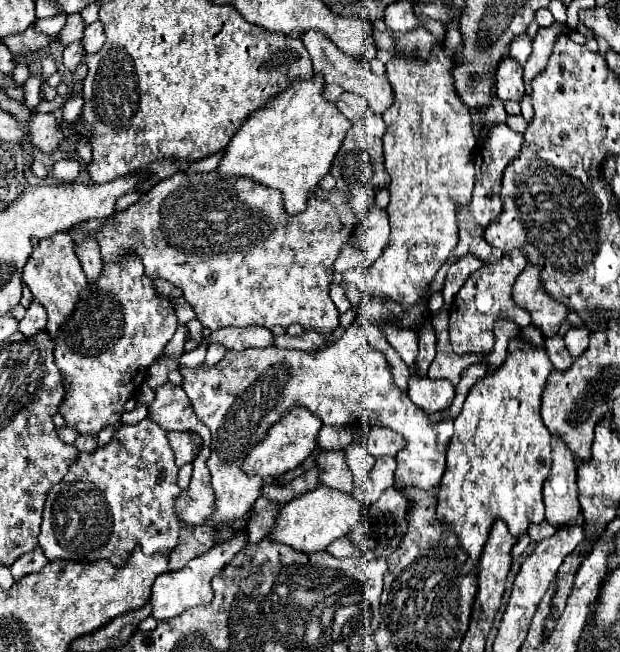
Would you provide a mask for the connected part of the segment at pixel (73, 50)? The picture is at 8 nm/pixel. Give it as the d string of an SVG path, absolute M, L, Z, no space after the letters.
M80 42L68 44L68 46L64 48L62 62L64 62L64 66L66 66L70 72L74 72L74 70L76 70L76 66L78 66L80 58L82 58L82 44L80 44Z

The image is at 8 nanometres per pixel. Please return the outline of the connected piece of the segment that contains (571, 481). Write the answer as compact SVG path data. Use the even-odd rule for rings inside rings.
M552 438L552 470L544 482L546 520L554 528L568 526L580 514L576 494L576 462L568 444L560 438Z

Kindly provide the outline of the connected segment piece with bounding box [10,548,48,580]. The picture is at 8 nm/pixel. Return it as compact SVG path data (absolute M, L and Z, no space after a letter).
M34 548L32 552L22 554L22 556L10 566L10 572L12 572L14 580L20 580L22 576L26 576L26 574L30 574L30 572L42 570L42 568L46 566L46 562L48 562L48 558L44 556L42 548Z

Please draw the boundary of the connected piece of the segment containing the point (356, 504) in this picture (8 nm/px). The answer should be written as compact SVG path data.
M318 484L316 490L306 492L300 498L294 498L282 506L276 526L270 530L270 534L276 542L288 544L302 552L326 550L330 542L334 542L340 536L346 536L354 528L354 524L362 520L364 512L366 512L366 506L354 494L346 494L330 486Z

